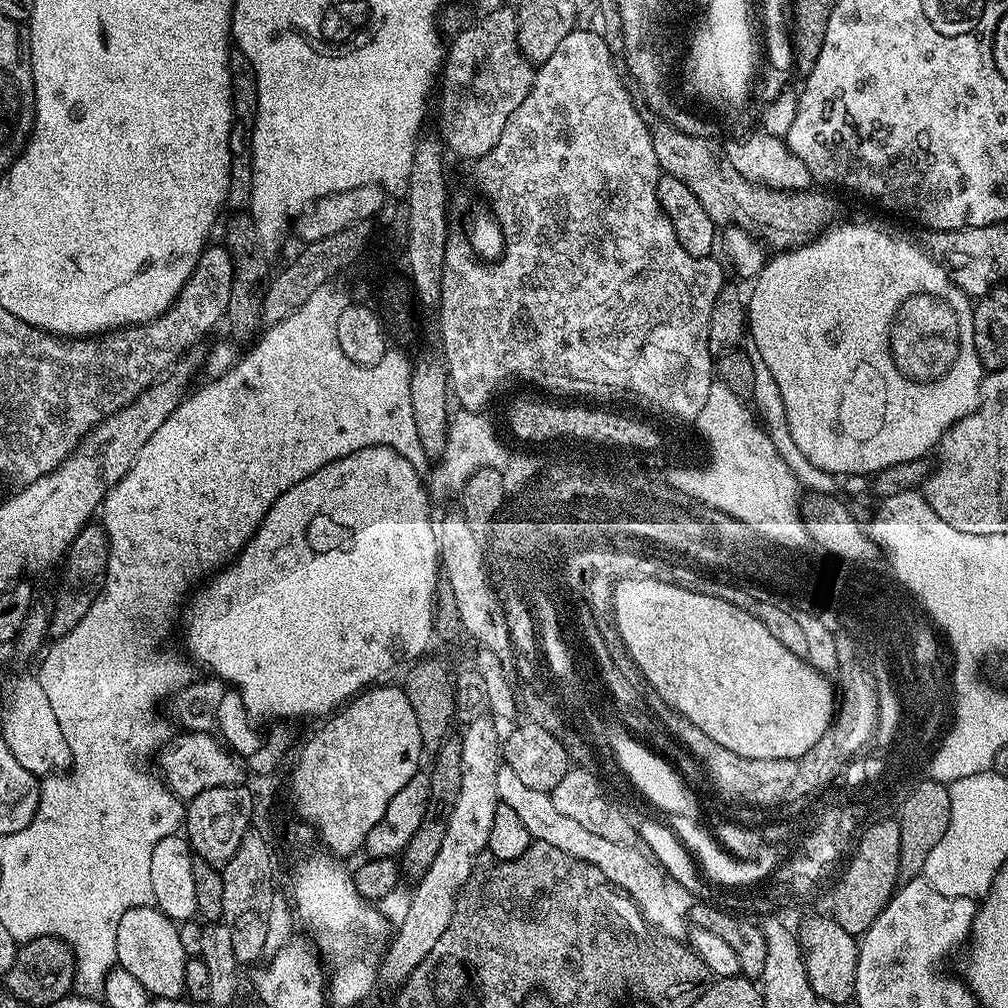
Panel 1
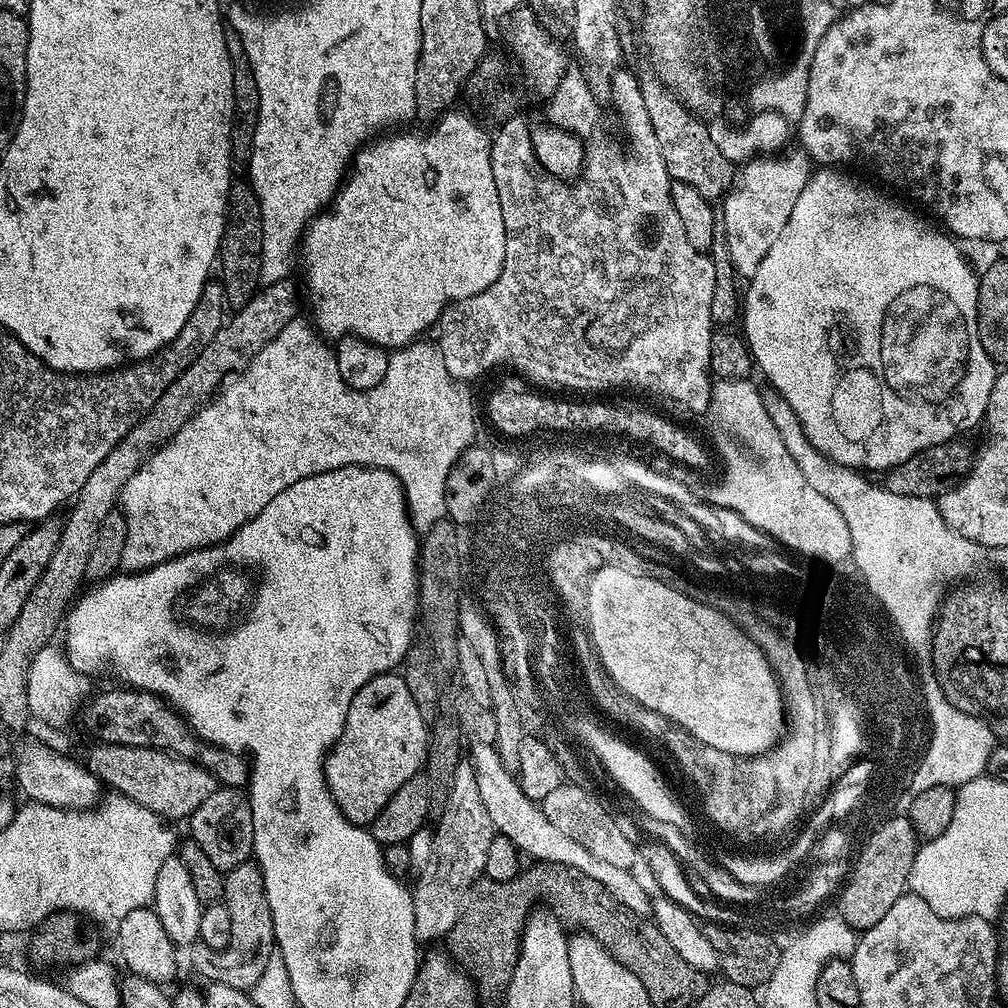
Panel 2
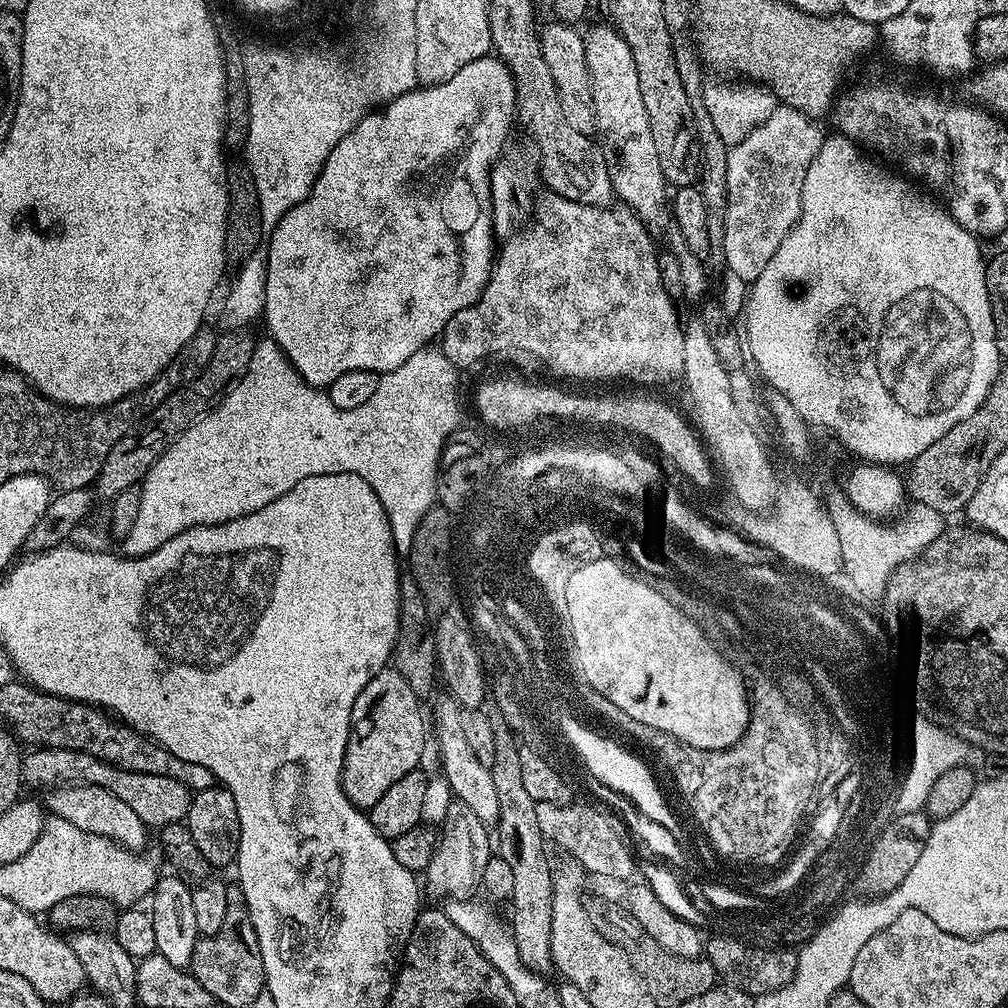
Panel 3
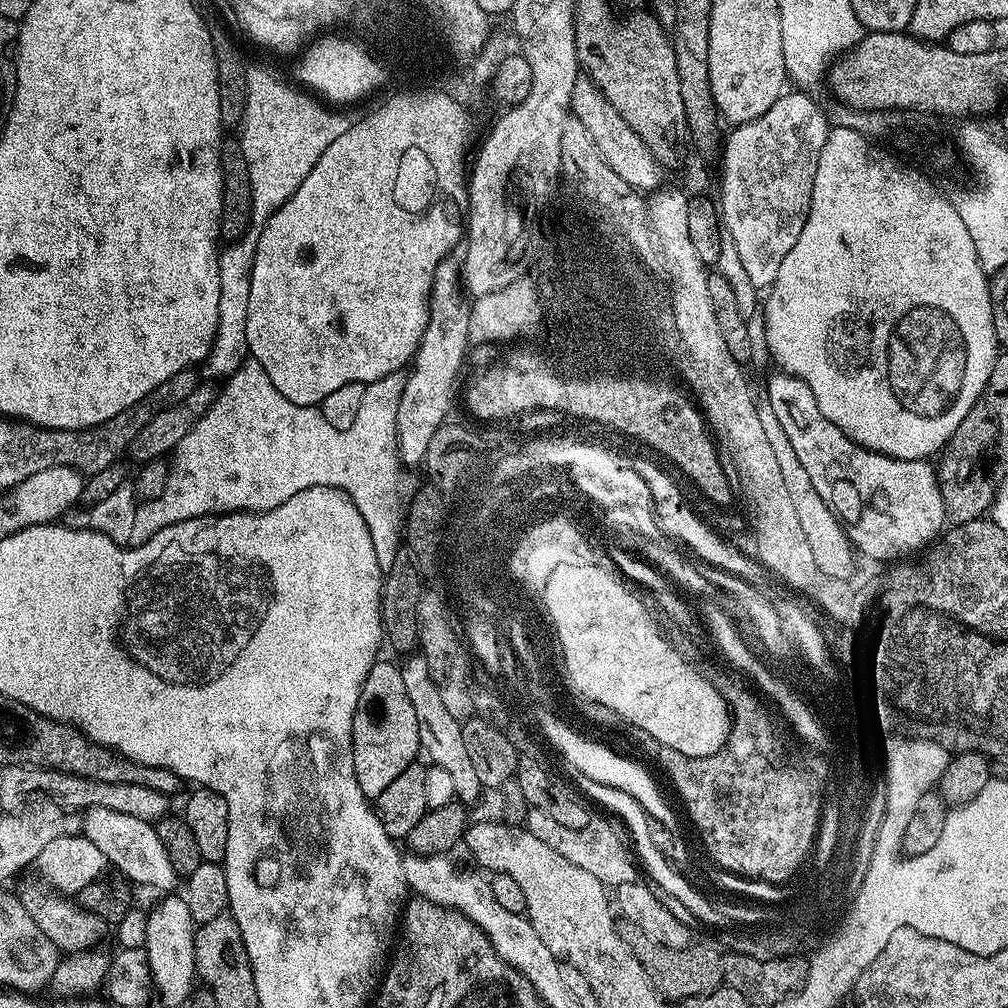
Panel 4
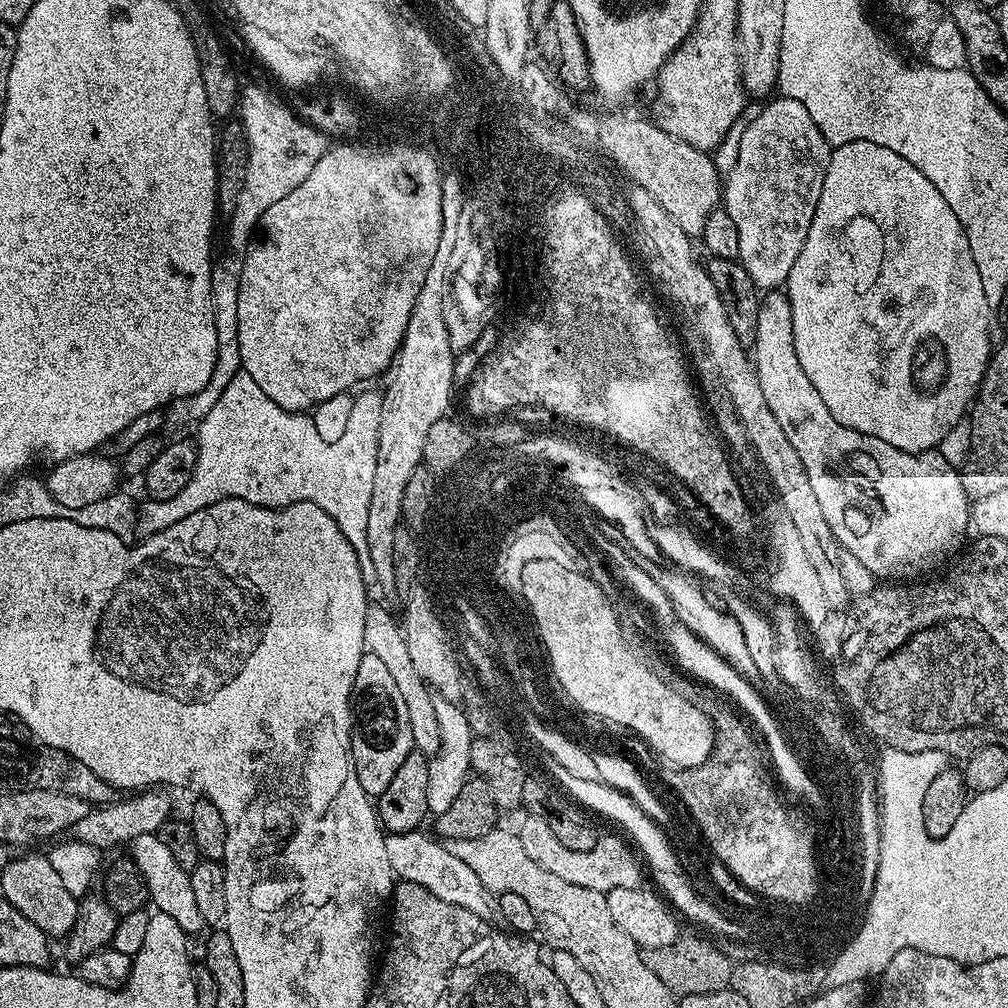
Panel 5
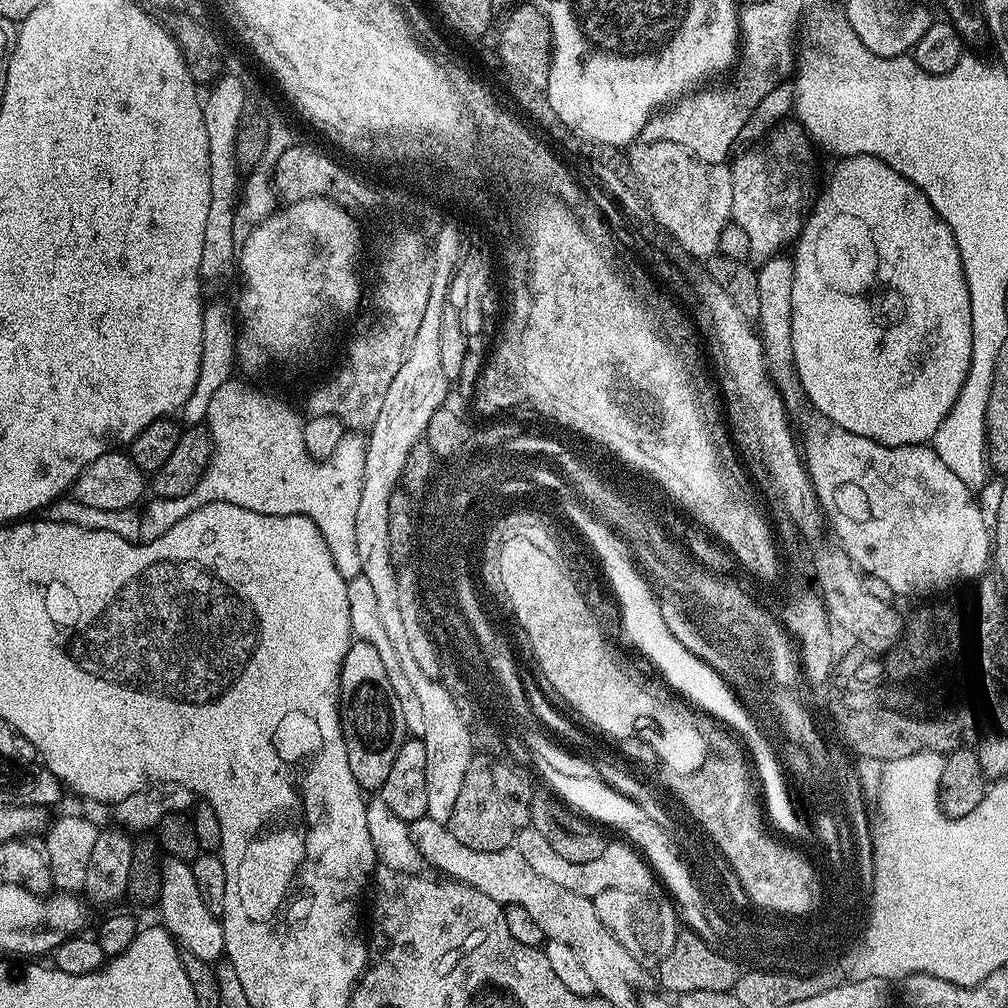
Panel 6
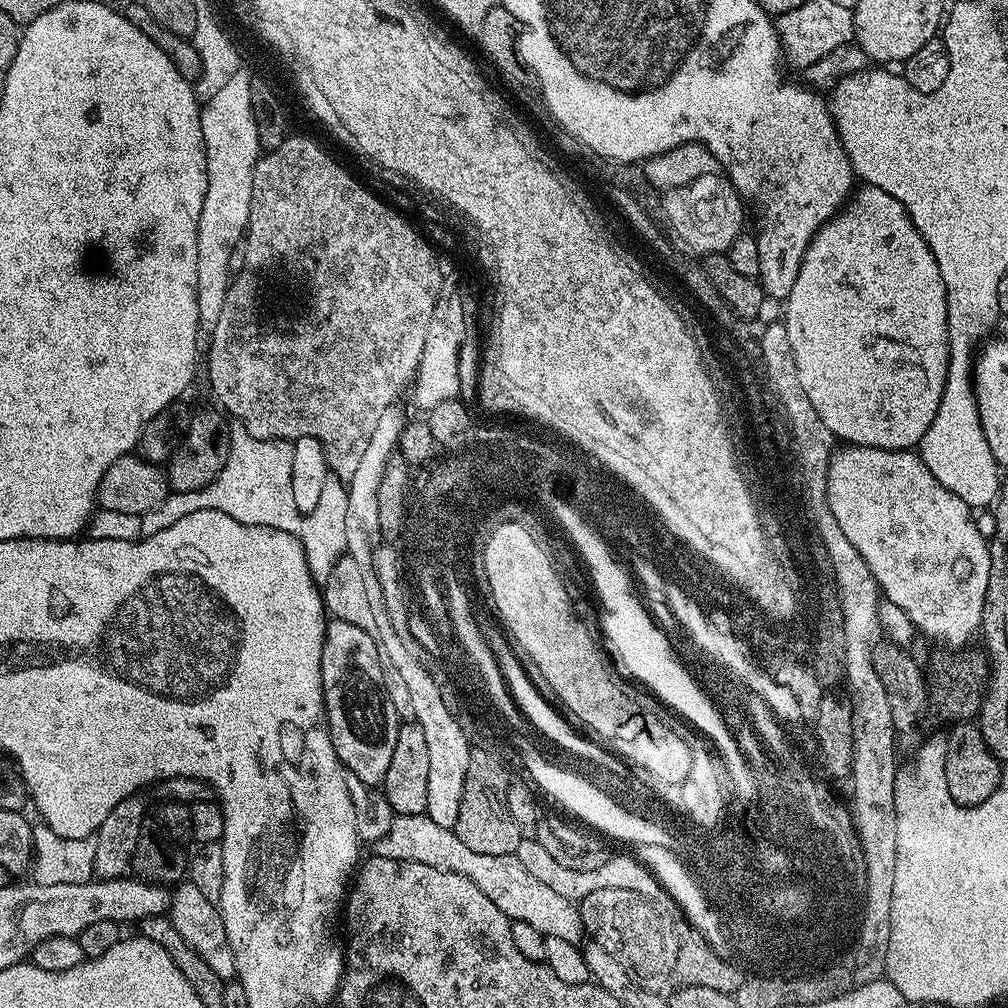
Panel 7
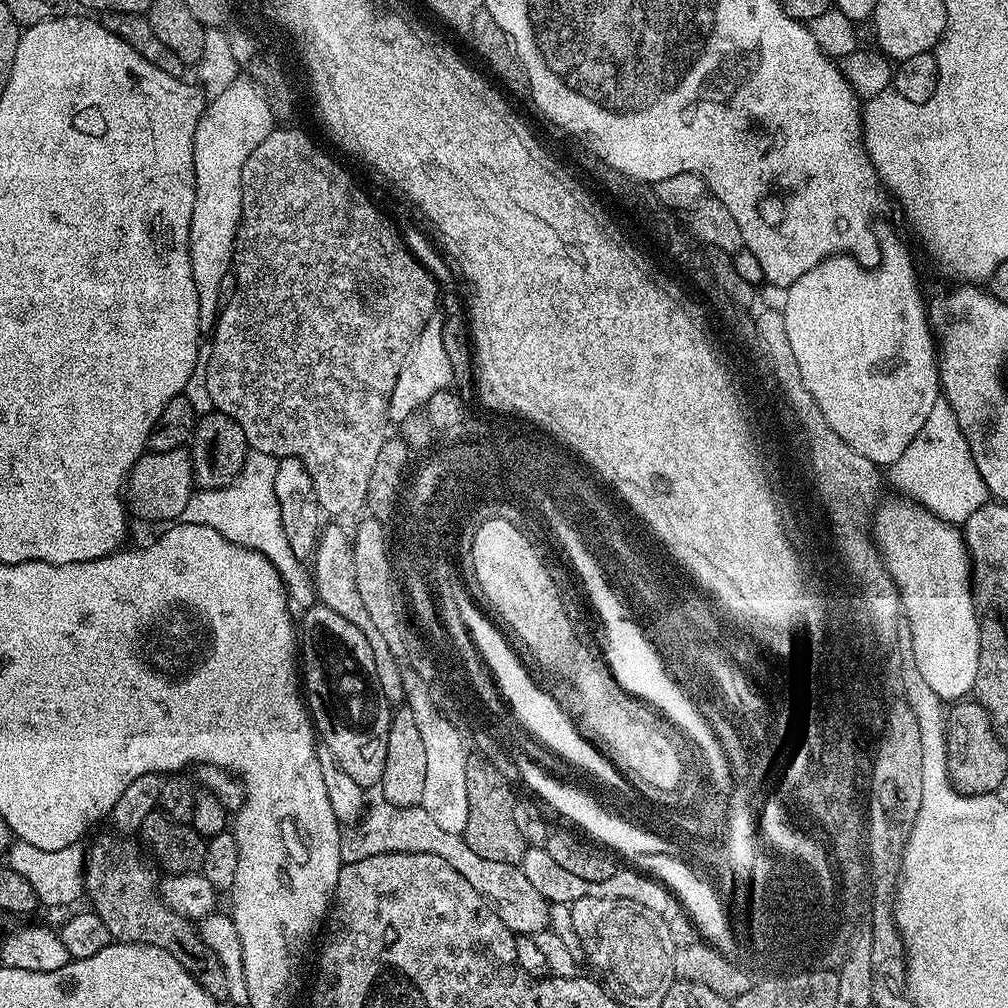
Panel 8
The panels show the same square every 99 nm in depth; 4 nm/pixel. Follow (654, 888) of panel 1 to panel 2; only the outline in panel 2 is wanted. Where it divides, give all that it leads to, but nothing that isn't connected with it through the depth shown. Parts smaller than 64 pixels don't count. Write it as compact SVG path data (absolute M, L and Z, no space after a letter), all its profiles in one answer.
M495 747L471 749L474 775L478 782L478 798L482 798L482 806L486 806L486 814L490 816L493 829L516 845L525 857L533 856L533 861L547 864L570 866L598 882L614 899L632 913L633 917L647 917L650 912L650 892L636 881L635 871L619 868L610 862L602 862L586 846L574 842L574 838L566 838L562 830L557 830L546 818L543 807L537 801L526 798L522 790L518 790L514 777L506 774L506 768L500 761Z

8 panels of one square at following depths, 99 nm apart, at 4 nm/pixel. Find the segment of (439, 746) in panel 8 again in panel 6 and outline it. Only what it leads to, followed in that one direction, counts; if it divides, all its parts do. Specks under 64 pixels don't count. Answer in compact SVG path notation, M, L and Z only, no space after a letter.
M391 634L396 639L394 650L398 658L398 666L402 674L406 674L406 679L410 681L410 686L414 689L414 694L418 698L418 706L422 706L422 718L424 719L423 741L426 746L426 806L428 807L428 817L434 822L447 825L450 814L454 814L454 801L462 791L462 778L466 778L466 770L471 764L471 758L474 753L474 736L469 732L464 732L464 724L460 724L460 716L456 716L456 708L452 708L452 700L444 696L444 688L436 688L429 676L424 676L428 670L427 667L416 665L416 660L408 656L408 648L404 648L404 640L400 640L398 634Z

